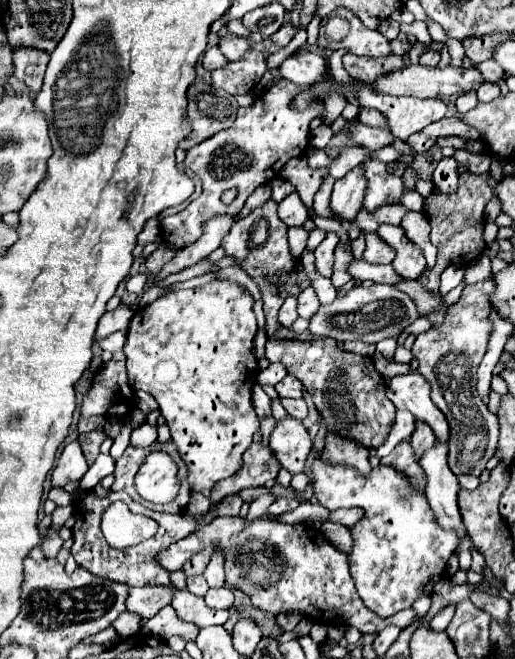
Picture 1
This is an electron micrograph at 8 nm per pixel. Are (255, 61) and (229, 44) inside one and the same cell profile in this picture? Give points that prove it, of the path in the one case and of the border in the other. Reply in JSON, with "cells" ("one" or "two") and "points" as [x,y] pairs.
{"cells":"two","points":[[229,61],[237,61],[237,59],[243,57],[243,55],[252,47]]}

